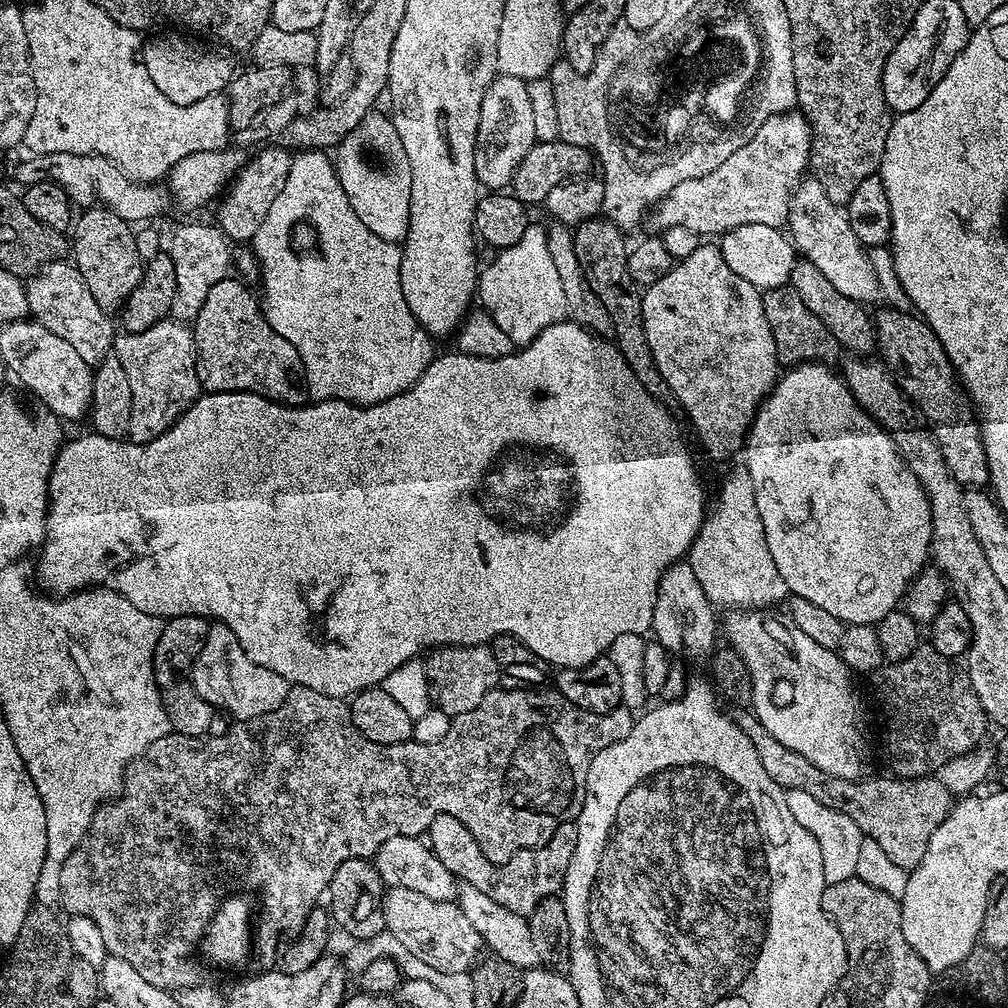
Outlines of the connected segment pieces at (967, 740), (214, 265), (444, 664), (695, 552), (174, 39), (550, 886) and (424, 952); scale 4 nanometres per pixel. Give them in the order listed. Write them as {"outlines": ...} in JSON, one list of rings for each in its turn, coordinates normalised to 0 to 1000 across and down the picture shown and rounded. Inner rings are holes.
{"outlines":[[[[914,638],[903,653],[884,656],[864,670],[869,692],[879,710],[879,734],[886,769],[892,773],[913,773],[930,767],[946,751],[967,745],[980,721],[976,701],[970,695],[957,664],[952,664],[943,652],[931,649],[922,638]]],[[[213,221],[183,222],[171,234],[171,243],[165,246],[173,260],[173,300],[170,316],[180,319],[193,318],[196,308],[200,308],[200,300],[204,300],[204,292],[212,285],[212,280],[220,280],[227,273],[232,254],[228,249],[228,239]]],[[[478,639],[441,641],[430,646],[421,655],[421,664],[428,697],[447,711],[457,710],[470,704],[470,700],[478,696],[480,689],[493,682],[498,675],[496,658],[490,653],[487,642]]],[[[734,462],[731,463],[731,468],[726,468],[718,477],[714,480],[714,489],[710,492],[710,501],[705,501],[704,507],[699,511],[698,520],[694,524],[693,530],[690,532],[687,539],[687,545],[683,547],[681,558],[688,565],[688,573],[692,573],[692,581],[696,581],[696,585],[700,589],[702,596],[707,601],[718,602],[718,605],[762,605],[765,604],[765,599],[770,599],[779,594],[783,590],[780,577],[776,577],[776,569],[772,569],[772,562],[768,562],[768,554],[766,553],[767,545],[764,543],[764,538],[760,534],[760,526],[756,522],[754,513],[752,512],[752,502],[750,501],[750,495],[748,494],[748,482],[746,481],[746,475],[742,469],[741,464]]],[[[172,33],[155,36],[140,45],[140,60],[153,85],[174,104],[191,104],[200,97],[221,92],[233,78],[236,69],[230,49],[217,42],[203,42]]],[[[435,808],[431,815],[427,815],[423,836],[435,855],[438,855],[438,859],[442,859],[453,874],[471,879],[473,883],[478,883],[478,887],[490,891],[494,899],[502,899],[502,903],[510,903],[510,907],[523,911],[534,895],[553,888],[559,882],[562,863],[573,839],[573,819],[570,813],[563,813],[550,823],[546,835],[536,841],[518,843],[501,857],[486,855],[482,847],[478,847],[478,839],[474,839],[470,827],[466,827],[466,823],[462,823],[450,808]]],[[[385,881],[381,886],[381,920],[391,927],[408,946],[417,948],[423,958],[442,962],[442,966],[464,964],[477,951],[478,934],[474,923],[458,907],[455,896],[431,895],[423,887],[402,881]]]]}

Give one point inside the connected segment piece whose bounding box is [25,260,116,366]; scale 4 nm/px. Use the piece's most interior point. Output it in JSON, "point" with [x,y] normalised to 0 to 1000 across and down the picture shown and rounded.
{"point":[57,295]}

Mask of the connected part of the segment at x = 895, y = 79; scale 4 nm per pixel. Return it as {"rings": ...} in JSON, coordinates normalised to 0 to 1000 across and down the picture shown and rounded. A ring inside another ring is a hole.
{"rings":[[[906,26],[901,29],[878,62],[875,73],[875,89],[879,93],[882,108],[889,113],[911,109],[911,105],[919,101],[923,89],[927,89],[930,79],[936,77],[949,51],[949,45],[944,44],[937,44],[932,48],[928,38],[921,36],[917,28]]]}

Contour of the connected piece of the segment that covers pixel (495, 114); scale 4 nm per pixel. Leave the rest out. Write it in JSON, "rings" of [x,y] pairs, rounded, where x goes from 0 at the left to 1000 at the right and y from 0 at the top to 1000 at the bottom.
{"rings":[[[493,74],[478,97],[478,109],[474,113],[470,169],[477,184],[484,188],[503,188],[510,177],[510,169],[514,169],[514,161],[522,157],[532,142],[534,140],[530,133],[530,109],[526,106],[524,80]]]}

